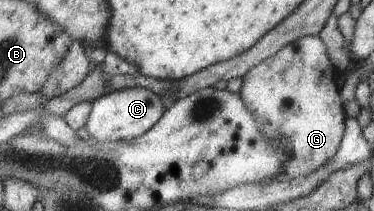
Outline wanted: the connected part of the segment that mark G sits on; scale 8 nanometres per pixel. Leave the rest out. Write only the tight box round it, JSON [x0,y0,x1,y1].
[239,34,347,184]

